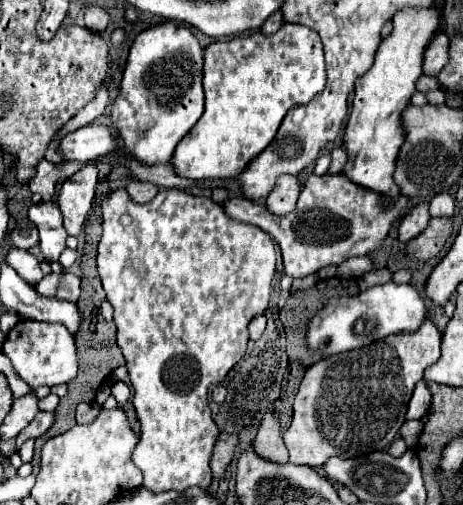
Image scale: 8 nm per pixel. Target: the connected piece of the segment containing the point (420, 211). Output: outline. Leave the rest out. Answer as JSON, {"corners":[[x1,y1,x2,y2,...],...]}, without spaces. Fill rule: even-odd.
{"corners":[[420,203,420,205,414,205,408,215,400,221,400,227,398,227,398,239,402,243,408,243,410,239,418,237,426,225,430,221,430,215,428,215,428,203]]}

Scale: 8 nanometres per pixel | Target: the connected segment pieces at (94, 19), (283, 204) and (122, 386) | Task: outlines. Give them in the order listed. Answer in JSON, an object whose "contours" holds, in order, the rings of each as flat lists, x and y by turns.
{"contours":[[[88,7,86,9,86,15,84,15,84,21,86,21,86,27,90,27,92,31,104,31,106,23,108,23,108,13,102,9,102,7]],[[282,175,282,177,278,177,276,187,272,189,272,193,266,197,266,209,276,217,290,215,296,207,298,195,300,195,298,177]],[[114,383,112,385,112,395,116,397,116,401,118,401,118,405,124,405,128,399,130,399,130,389,128,389,128,385,126,383]]]}

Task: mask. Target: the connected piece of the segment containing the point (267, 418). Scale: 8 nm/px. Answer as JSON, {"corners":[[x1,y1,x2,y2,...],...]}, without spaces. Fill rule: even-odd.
{"corners":[[274,409,264,415,258,435,254,439,254,453,260,455,262,459,270,459,274,463,286,463,288,461,288,451,282,441,280,425,274,417]]}

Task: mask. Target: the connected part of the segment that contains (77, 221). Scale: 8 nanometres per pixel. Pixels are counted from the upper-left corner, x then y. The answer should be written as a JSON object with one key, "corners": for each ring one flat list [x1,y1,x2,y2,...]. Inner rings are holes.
{"corners":[[86,163,78,173,62,183,62,189,58,193,58,207,62,211,68,235,78,237,82,233,82,225,92,209,92,201,96,195,96,181,96,163]]}

